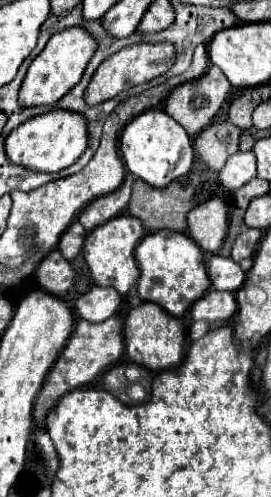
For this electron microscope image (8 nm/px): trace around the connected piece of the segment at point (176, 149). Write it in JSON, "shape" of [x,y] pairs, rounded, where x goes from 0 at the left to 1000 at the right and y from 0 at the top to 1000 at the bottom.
{"shape":[[[568,217],[502,233],[443,274],[443,306],[465,326],[465,338],[517,362],[546,366],[568,378],[605,378],[635,362],[679,354],[716,330],[716,294],[686,262],[627,237],[605,221]]]}

